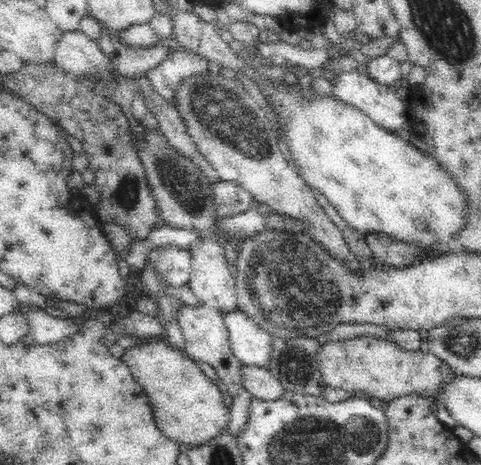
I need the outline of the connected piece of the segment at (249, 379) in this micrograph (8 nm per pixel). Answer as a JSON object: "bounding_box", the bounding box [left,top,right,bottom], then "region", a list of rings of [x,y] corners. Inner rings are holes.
{"bounding_box":[241,365,286,400],"region":[[[244,365],[241,370],[241,381],[252,399],[278,400],[286,391],[281,382],[274,378],[266,367]]]}

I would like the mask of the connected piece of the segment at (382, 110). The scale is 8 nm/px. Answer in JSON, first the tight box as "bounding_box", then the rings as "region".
{"bounding_box":[334,72,412,134],"region":[[[342,72],[334,78],[334,97],[336,100],[364,112],[380,128],[398,134],[398,130],[412,130],[408,106],[402,98],[398,98],[393,89],[382,86],[366,77],[362,72]]]}

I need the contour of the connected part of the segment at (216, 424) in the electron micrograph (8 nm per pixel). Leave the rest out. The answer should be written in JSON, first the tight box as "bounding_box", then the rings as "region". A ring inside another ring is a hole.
{"bounding_box":[119,337,230,447],"region":[[[164,337],[144,340],[140,345],[127,348],[119,359],[133,369],[134,380],[145,388],[157,427],[166,438],[178,444],[199,447],[226,430],[230,411],[224,404],[224,396],[214,382],[210,384],[196,361],[192,362],[182,351],[172,350]]]}

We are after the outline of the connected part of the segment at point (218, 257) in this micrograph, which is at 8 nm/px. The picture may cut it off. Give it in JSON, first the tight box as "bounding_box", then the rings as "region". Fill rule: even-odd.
{"bounding_box":[187,239,238,312],"region":[[[199,239],[194,241],[188,249],[192,254],[192,269],[189,274],[187,287],[200,300],[201,306],[206,306],[216,312],[234,311],[237,308],[238,290],[234,269],[230,268],[224,255],[224,247],[216,239]]]}

